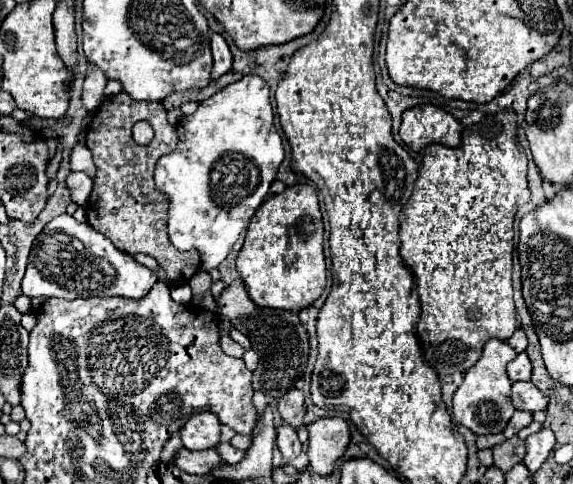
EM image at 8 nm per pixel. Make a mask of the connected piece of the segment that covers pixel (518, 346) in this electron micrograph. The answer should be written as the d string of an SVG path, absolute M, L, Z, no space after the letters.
M518 328L518 330L514 332L514 336L508 340L508 344L510 344L518 354L520 354L520 352L524 352L524 350L526 350L526 346L528 346L524 330L522 330L522 328Z

